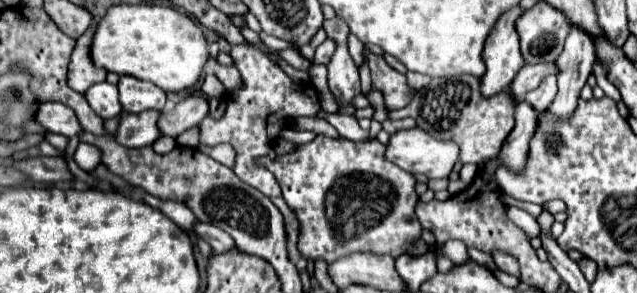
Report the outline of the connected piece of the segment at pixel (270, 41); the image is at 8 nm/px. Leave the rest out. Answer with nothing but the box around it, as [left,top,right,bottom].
[259,32,293,50]

